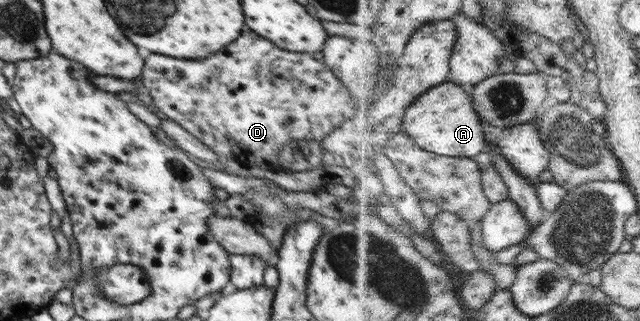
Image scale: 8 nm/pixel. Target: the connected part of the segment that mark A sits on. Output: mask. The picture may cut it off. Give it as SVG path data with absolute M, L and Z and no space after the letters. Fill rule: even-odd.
M455 80L428 90L413 104L405 116L404 130L424 150L445 156L477 159L488 148L485 122L462 84Z

